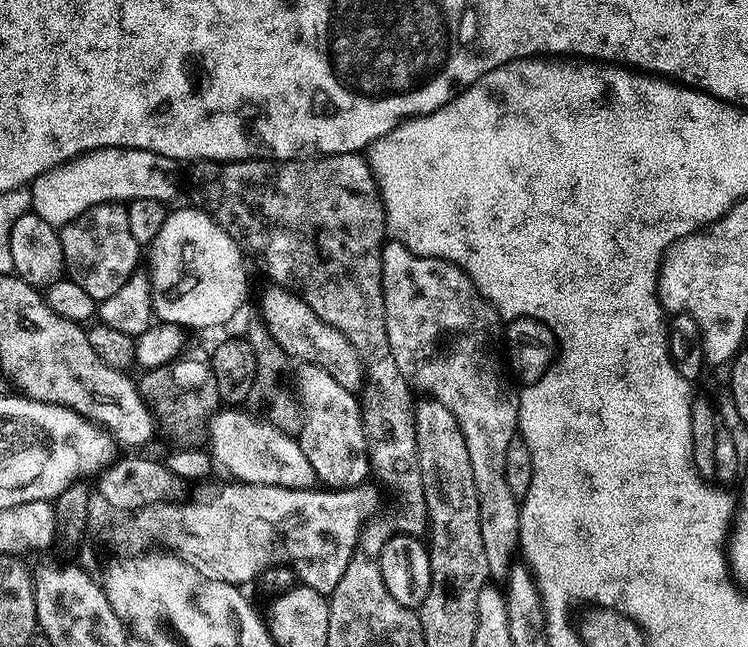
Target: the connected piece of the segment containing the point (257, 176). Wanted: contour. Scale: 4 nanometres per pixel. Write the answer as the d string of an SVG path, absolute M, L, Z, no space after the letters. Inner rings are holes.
M347 152L347 153L346 153L346 154L338 154L338 155L337 155L337 156L336 156L336 157L335 157L335 158L334 158L334 160L333 160L333 157L330 157L330 156L313 156L313 157L311 157L311 158L305 158L305 159L303 159L303 160L229 160L229 161L227 161L227 162L225 162L225 161L222 161L222 160L198 160L198 161L195 161L195 164L196 164L196 165L197 165L197 166L198 166L198 167L200 167L200 168L208 168L208 210L209 210L209 208L212 208L212 211L211 211L211 212L210 212L210 213L209 213L209 214L208 214L208 215L209 215L209 216L211 216L211 217L212 217L212 219L214 219L214 220L217 220L217 222L219 222L219 223L220 223L220 224L221 224L221 226L223 226L223 227L224 227L224 229L225 229L225 230L226 230L226 234L230 234L230 238L234 238L234 239L235 239L235 240L236 240L236 242L237 242L237 244L239 244L239 245L240 245L240 247L241 247L241 249L244 249L244 250L247 250L247 251L248 251L248 252L249 252L249 253L251 253L251 252L250 252L250 251L252 251L252 252L257 252L257 254L258 254L258 255L260 255L260 256L261 256L261 258L262 258L262 259L264 259L264 264L265 264L265 266L266 266L266 267L268 267L268 272L269 272L269 274L270 274L270 275L272 275L272 276L273 276L273 278L274 278L274 279L276 279L276 280L273 280L273 281L276 281L276 282L277 282L277 283L280 283L280 284L284 284L284 283L285 283L285 281L286 281L286 280L287 280L287 279L288 279L288 278L289 278L289 277L292 277L292 279L293 279L293 280L294 280L294 279L295 279L295 276L296 276L296 266L297 266L297 257L298 257L298 244L294 244L294 238L298 238L298 236L300 236L300 232L302 232L302 230L298 230L298 228L300 228L300 226L302 226L302 228L304 228L304 226L306 226L306 224L308 224L308 226L310 226L310 228L312 228L312 224L385 224L385 222L384 222L384 213L385 213L385 210L384 210L384 199L382 199L382 198L381 198L381 196L380 196L380 188L379 188L379 186L377 186L377 184L376 184L376 179L375 179L375 178L374 178L374 174L373 174L373 173L372 173L372 167L370 167L370 165L368 165L368 163L366 163L366 160L365 160L365 157L364 157L364 156L363 156L363 155L361 155L361 153L358 153L358 152ZM334 160L335 160L335 163L336 163L336 164L344 164L344 165L342 165L342 166L341 166L341 168L340 168L340 169L338 169L338 170L337 170L337 172L336 172L336 176L337 176L337 177L336 177L336 176L332 176L332 164L334 164Z

